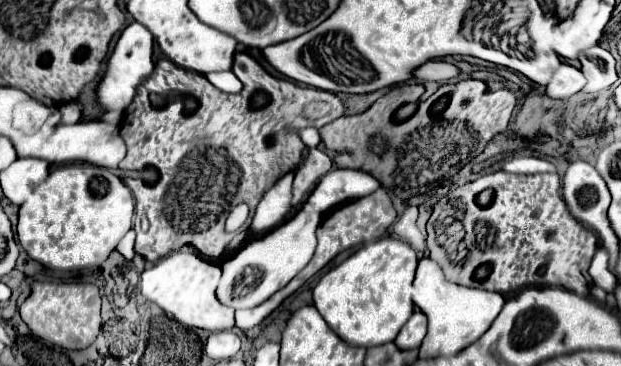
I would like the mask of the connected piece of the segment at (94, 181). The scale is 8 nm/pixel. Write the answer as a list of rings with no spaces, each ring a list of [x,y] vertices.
[[[92,164],[58,166],[20,206],[18,240],[28,256],[50,270],[82,270],[102,264],[132,228],[134,196],[108,168]]]

